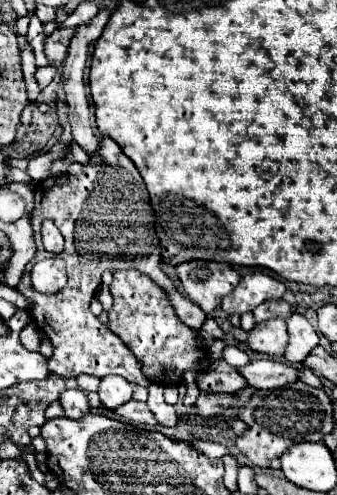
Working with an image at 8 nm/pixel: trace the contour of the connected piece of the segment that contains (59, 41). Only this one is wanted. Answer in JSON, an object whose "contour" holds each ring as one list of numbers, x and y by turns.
{"contour":[[62,29,62,31,54,31,46,38,44,41,44,55,48,57,50,63,64,61,66,51,68,51,68,43,70,43,74,33,76,33,76,29]]}

